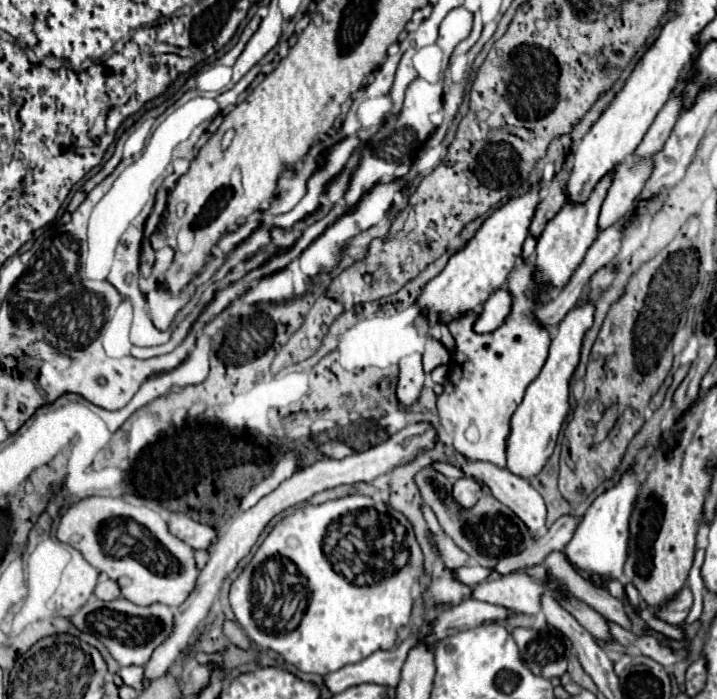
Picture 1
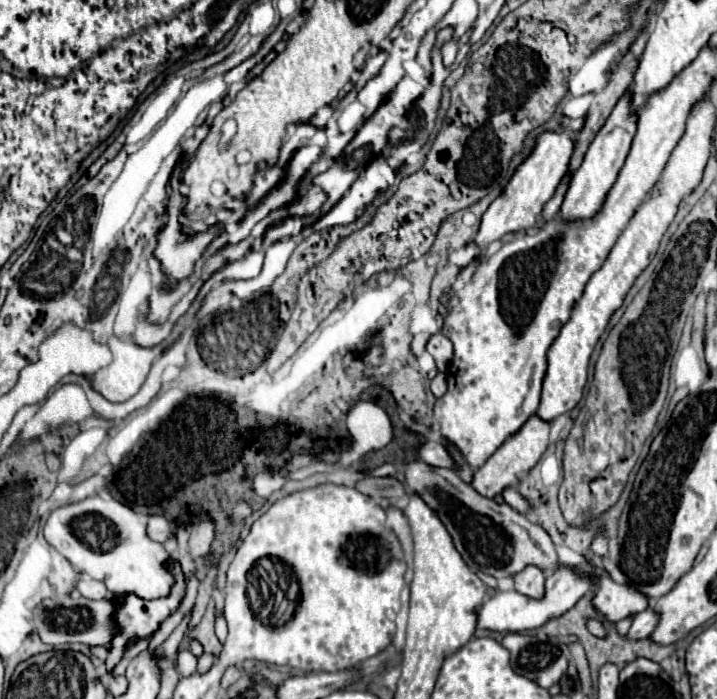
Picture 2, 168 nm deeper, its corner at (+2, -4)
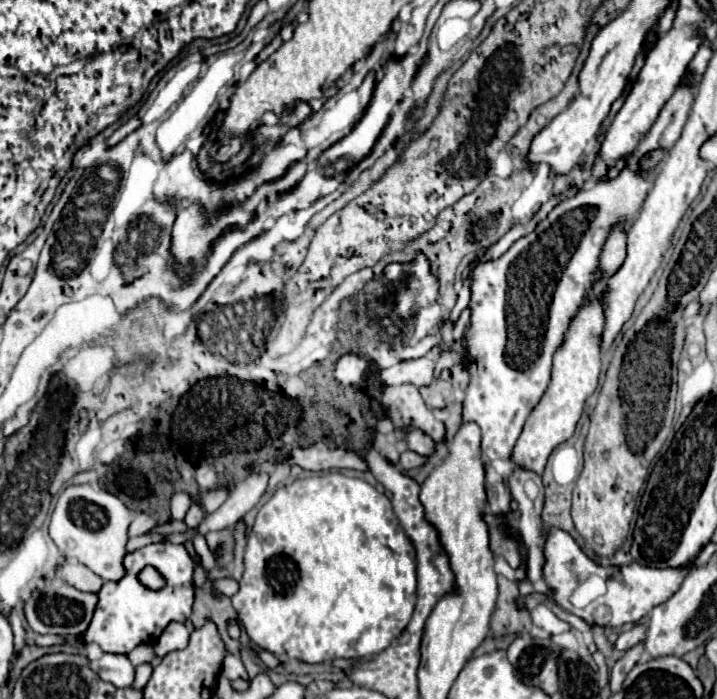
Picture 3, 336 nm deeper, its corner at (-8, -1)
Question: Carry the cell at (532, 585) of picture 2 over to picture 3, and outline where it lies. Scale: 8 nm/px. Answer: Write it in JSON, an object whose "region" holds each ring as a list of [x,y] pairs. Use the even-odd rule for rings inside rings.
{"region":[[[514,468],[508,476],[508,488],[512,498],[518,502],[520,518],[514,520],[514,526],[520,530],[522,540],[528,548],[528,580],[536,582],[542,578],[542,564],[544,564],[544,524],[542,524],[542,504],[544,504],[544,484],[542,476]]]}

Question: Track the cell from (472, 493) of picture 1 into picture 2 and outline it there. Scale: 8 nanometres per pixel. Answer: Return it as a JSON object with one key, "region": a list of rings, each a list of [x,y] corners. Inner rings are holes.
{"region":[[[532,415],[526,421],[526,427],[522,427],[522,431],[518,431],[518,435],[512,435],[510,439],[506,439],[506,443],[480,469],[474,471],[470,487],[484,497],[494,497],[494,495],[502,493],[502,487],[516,487],[516,475],[530,471],[530,467],[534,467],[534,463],[546,451],[548,435],[550,435],[550,425],[542,423],[536,415]]]}

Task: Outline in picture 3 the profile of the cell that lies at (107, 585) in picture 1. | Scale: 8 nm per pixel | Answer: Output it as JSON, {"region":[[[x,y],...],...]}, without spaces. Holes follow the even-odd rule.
{"region":[[[64,562],[56,568],[56,578],[64,578],[70,586],[82,590],[82,592],[98,592],[102,586],[100,576],[96,576],[90,568],[86,568],[80,562]]]}

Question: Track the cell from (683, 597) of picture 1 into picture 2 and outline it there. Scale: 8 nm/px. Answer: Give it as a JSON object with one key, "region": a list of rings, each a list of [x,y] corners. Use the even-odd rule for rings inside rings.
{"region":[[[648,607],[648,609],[636,613],[636,617],[632,621],[632,627],[630,627],[630,631],[628,631],[626,637],[628,639],[644,639],[644,637],[650,637],[652,631],[656,629],[656,625],[658,625],[658,619],[660,619],[660,615],[656,613],[654,607]]]}

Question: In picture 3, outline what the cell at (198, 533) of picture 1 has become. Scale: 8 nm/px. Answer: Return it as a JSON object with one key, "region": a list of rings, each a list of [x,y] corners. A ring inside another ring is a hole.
{"region":[[[136,514],[134,520],[128,526],[128,536],[140,536],[146,534],[148,530],[152,530],[156,526],[156,520],[148,514]]]}

